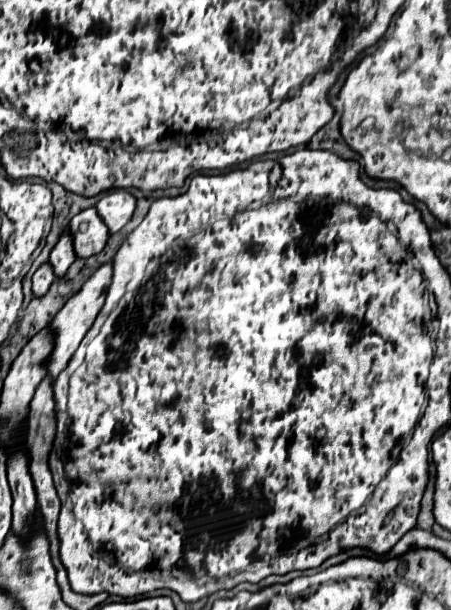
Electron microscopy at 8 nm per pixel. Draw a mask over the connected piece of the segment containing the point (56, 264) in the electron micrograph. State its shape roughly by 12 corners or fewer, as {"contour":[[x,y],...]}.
{"contour":[[60,237],[50,253],[54,275],[64,277],[76,255],[72,237]]}

